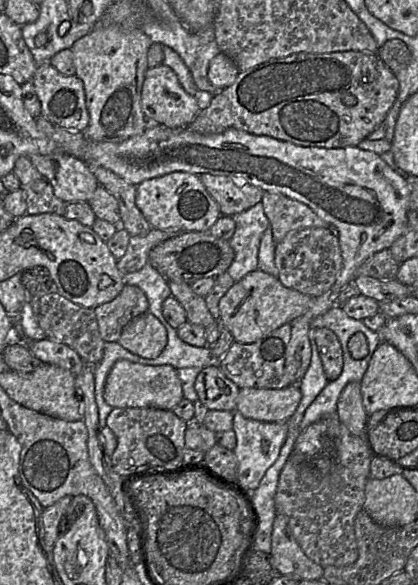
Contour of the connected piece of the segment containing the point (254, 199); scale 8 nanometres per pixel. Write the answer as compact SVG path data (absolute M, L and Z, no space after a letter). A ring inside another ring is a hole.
M198 175L208 193L219 205L222 216L234 216L261 202L264 191L229 177Z

